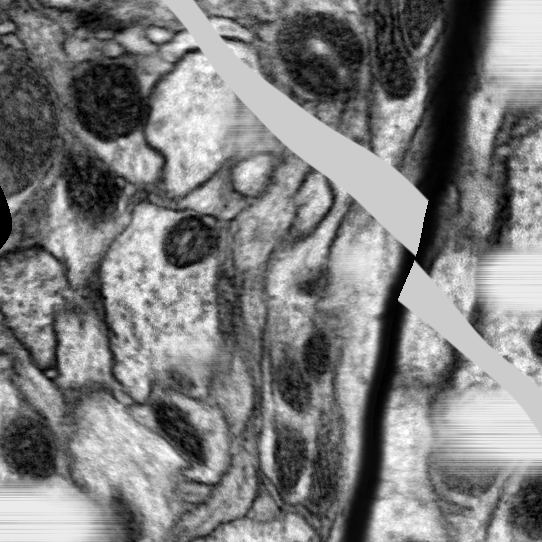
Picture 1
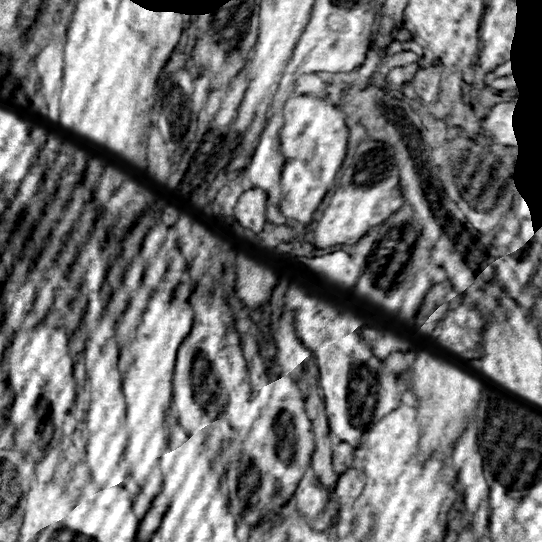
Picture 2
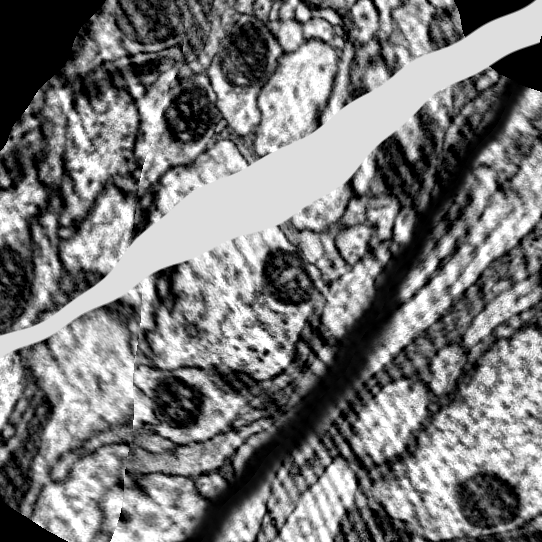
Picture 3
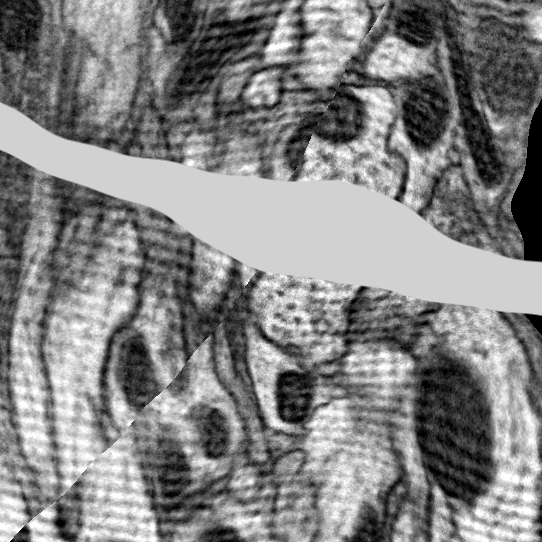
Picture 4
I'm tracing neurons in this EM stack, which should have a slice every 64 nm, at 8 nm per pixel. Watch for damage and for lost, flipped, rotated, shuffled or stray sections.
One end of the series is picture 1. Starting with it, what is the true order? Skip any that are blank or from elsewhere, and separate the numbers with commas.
1, 3, 4, 2

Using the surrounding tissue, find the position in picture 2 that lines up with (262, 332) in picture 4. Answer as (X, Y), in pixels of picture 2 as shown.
(299, 340)

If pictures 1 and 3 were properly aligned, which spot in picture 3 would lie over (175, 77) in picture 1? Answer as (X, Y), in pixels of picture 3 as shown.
(294, 57)

